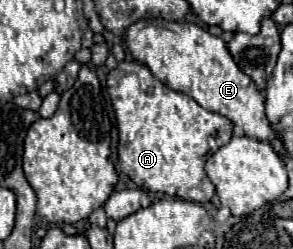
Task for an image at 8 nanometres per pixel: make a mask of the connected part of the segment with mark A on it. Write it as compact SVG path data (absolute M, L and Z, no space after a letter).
M121 61L109 71L107 93L117 117L121 171L151 193L167 193L195 203L211 201L215 187L203 167L211 153L229 143L233 123L203 109L193 97L169 89L137 61Z

